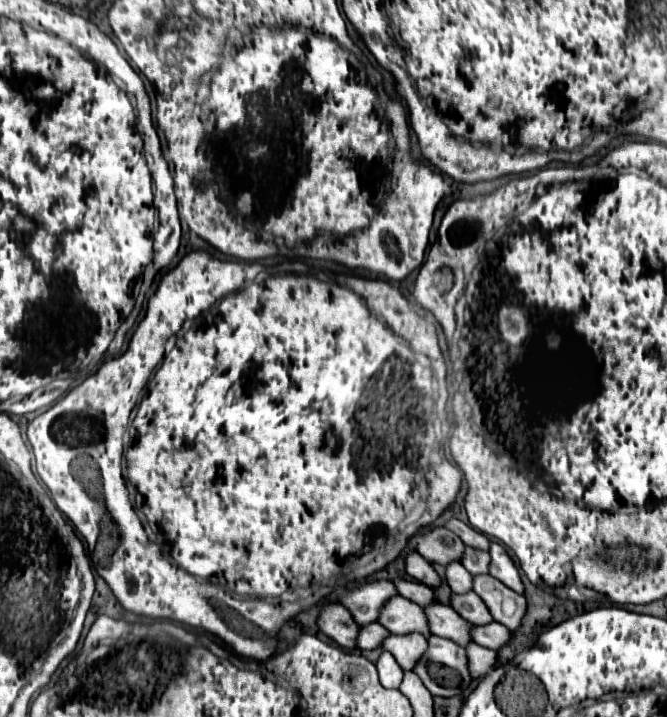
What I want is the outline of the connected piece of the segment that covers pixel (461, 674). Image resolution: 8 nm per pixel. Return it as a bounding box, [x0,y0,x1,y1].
[414,636,470,696]

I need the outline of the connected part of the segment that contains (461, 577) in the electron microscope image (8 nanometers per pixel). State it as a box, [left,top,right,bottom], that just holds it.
[446,562,472,594]

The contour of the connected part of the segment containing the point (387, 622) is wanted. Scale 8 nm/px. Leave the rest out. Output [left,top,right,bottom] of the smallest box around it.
[378,594,430,636]

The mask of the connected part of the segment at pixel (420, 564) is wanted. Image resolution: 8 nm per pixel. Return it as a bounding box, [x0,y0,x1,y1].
[404,552,440,586]

